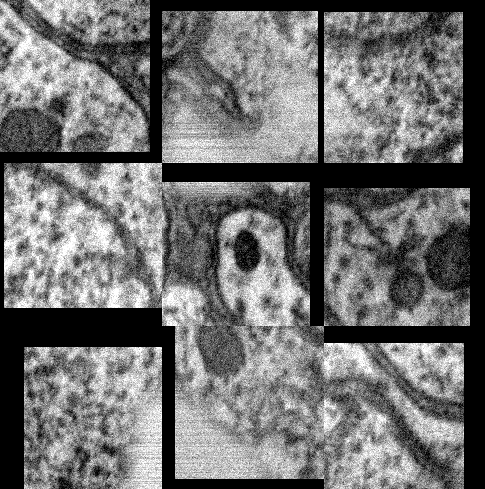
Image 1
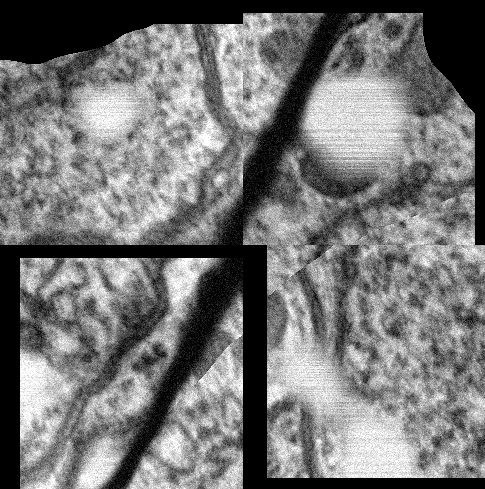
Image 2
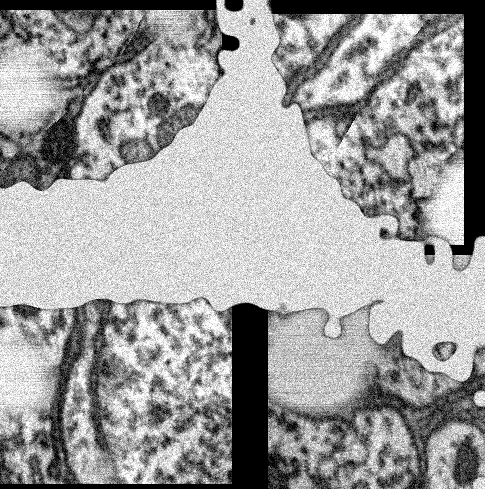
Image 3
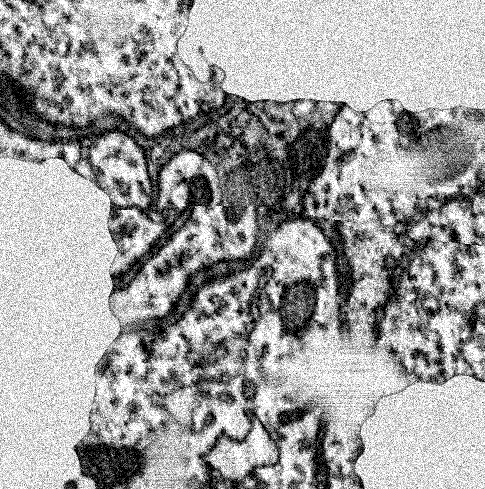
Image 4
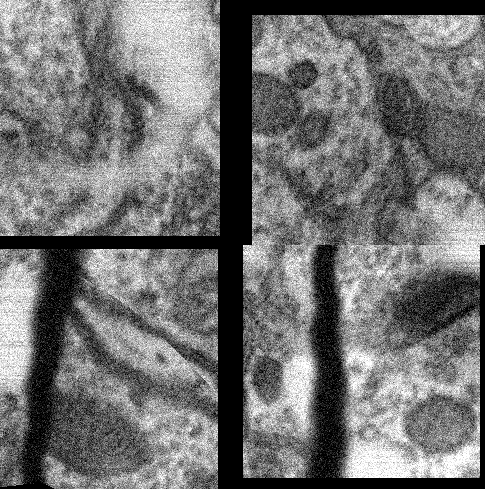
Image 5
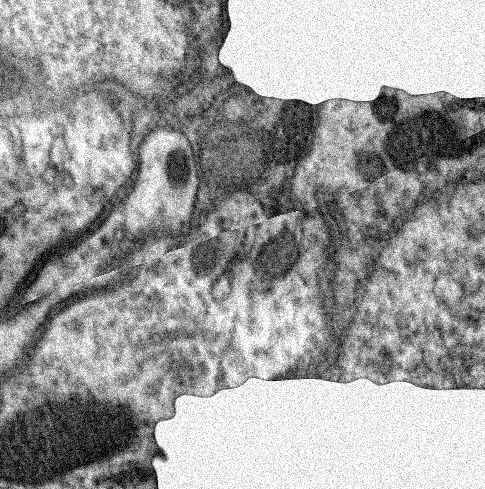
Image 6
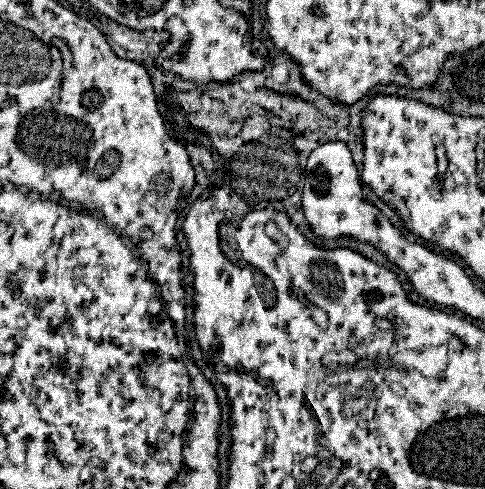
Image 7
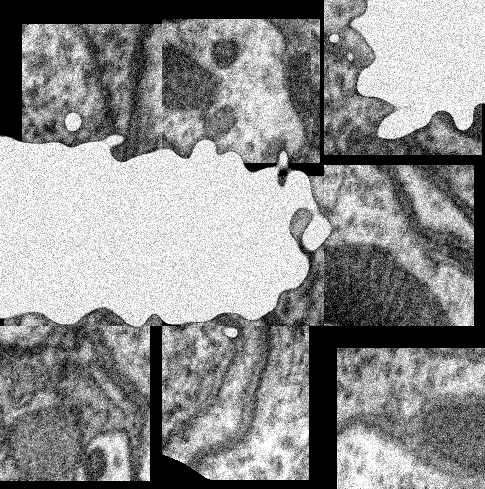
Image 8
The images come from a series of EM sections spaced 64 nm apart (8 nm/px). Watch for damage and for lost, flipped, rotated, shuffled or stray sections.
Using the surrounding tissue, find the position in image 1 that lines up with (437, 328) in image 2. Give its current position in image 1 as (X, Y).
(78, 372)

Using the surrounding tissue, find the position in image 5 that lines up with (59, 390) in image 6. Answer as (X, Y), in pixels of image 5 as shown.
(67, 377)

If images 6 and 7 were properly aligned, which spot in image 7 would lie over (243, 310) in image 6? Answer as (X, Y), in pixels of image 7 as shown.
(298, 343)

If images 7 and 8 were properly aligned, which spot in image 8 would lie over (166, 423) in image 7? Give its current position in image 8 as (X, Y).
(212, 355)

